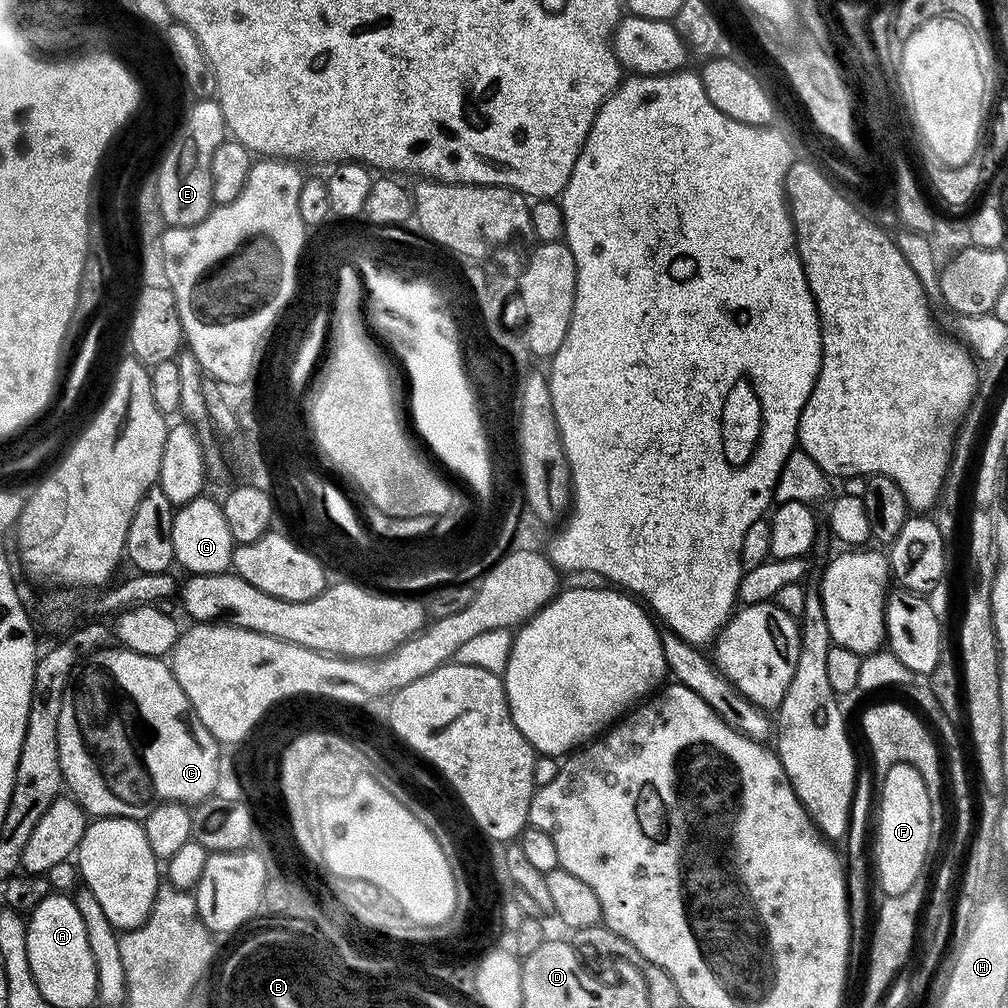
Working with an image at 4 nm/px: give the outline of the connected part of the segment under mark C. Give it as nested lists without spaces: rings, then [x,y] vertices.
[[[108,646],[101,651],[93,652],[73,671],[68,685],[65,687],[65,693],[62,694],[62,704],[58,715],[58,758],[60,759],[63,783],[67,790],[69,788],[72,791],[69,792],[71,799],[75,800],[84,809],[85,813],[92,818],[110,816],[143,820],[155,806],[163,802],[197,804],[206,797],[213,795],[216,791],[219,774],[220,746],[211,735],[205,732],[200,734],[199,740],[192,733],[191,726],[188,725],[188,716],[190,720],[190,705],[186,694],[180,691],[171,667],[161,657],[131,652],[123,646]]]

